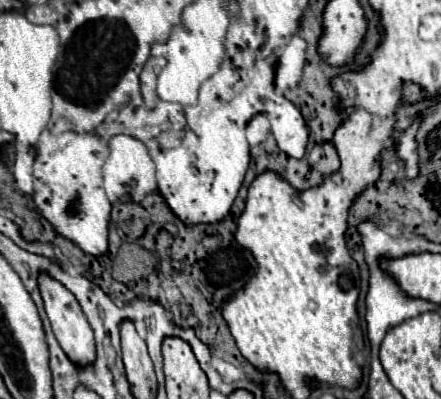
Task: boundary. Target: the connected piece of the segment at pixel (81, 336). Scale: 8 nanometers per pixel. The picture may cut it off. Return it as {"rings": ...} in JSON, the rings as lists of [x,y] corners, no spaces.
{"rings":[[[44,272],[38,274],[38,288],[40,288],[42,300],[44,300],[44,308],[46,308],[46,314],[50,318],[52,330],[56,334],[56,340],[60,342],[60,346],[68,354],[68,358],[74,360],[76,364],[90,364],[90,362],[94,362],[94,358],[96,358],[94,334],[92,334],[92,328],[90,328],[88,320],[84,318],[84,314],[80,310],[80,304],[76,302],[74,294],[66,286],[62,286],[60,282],[56,282],[52,276],[48,276]]]}

